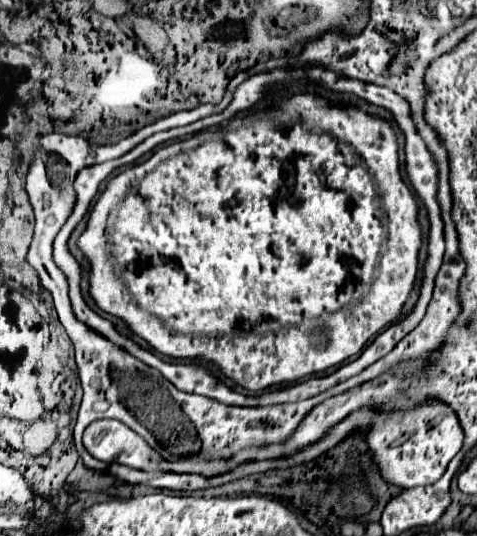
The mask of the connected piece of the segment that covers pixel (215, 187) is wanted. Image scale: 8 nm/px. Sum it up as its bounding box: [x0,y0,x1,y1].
[78,95,422,391]

